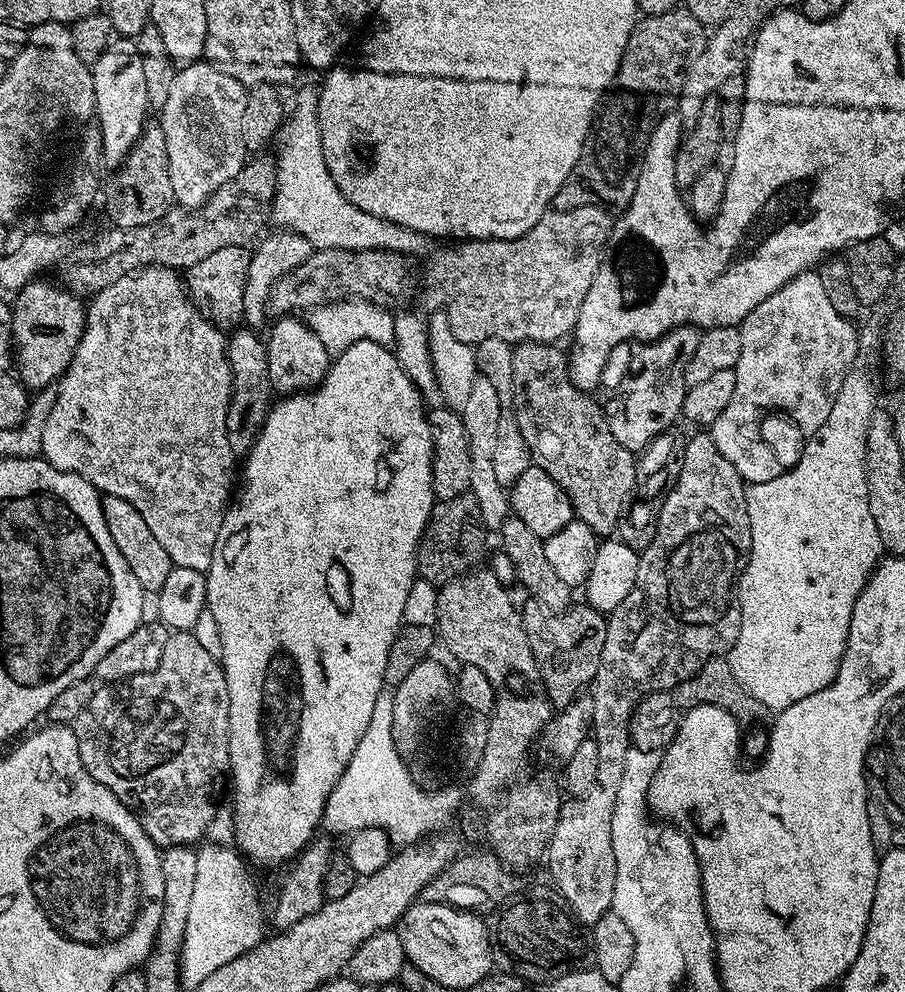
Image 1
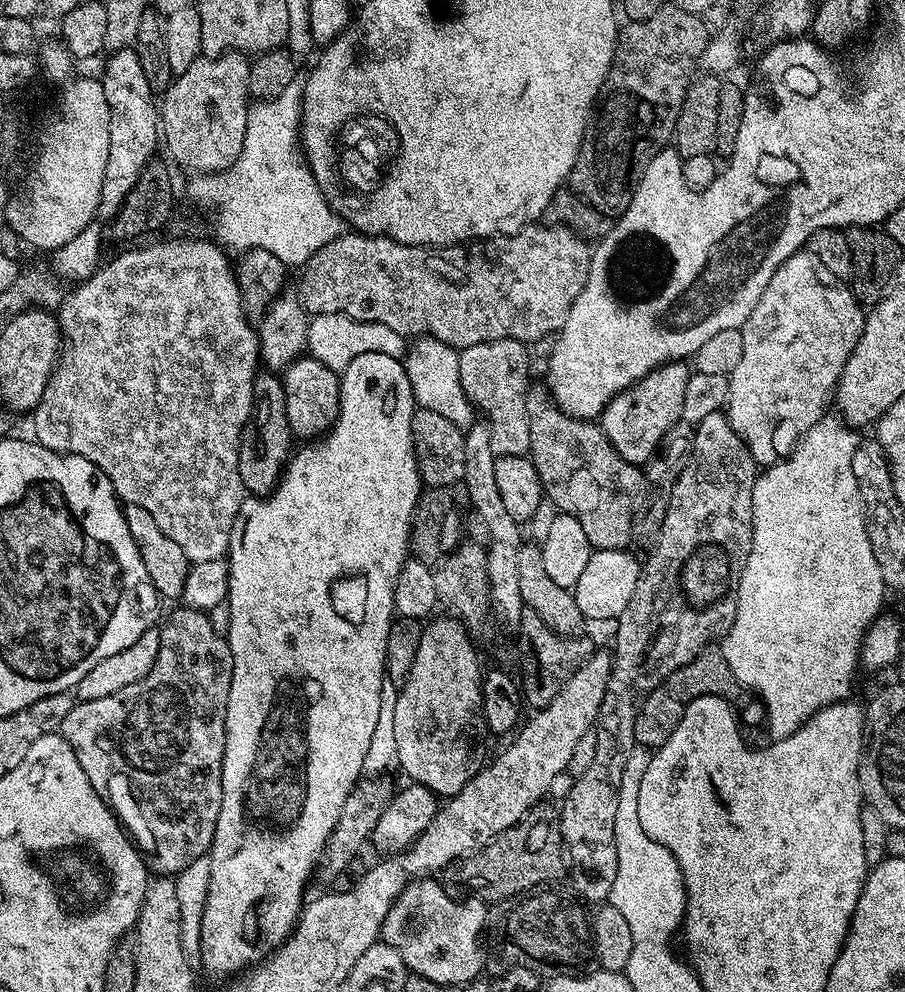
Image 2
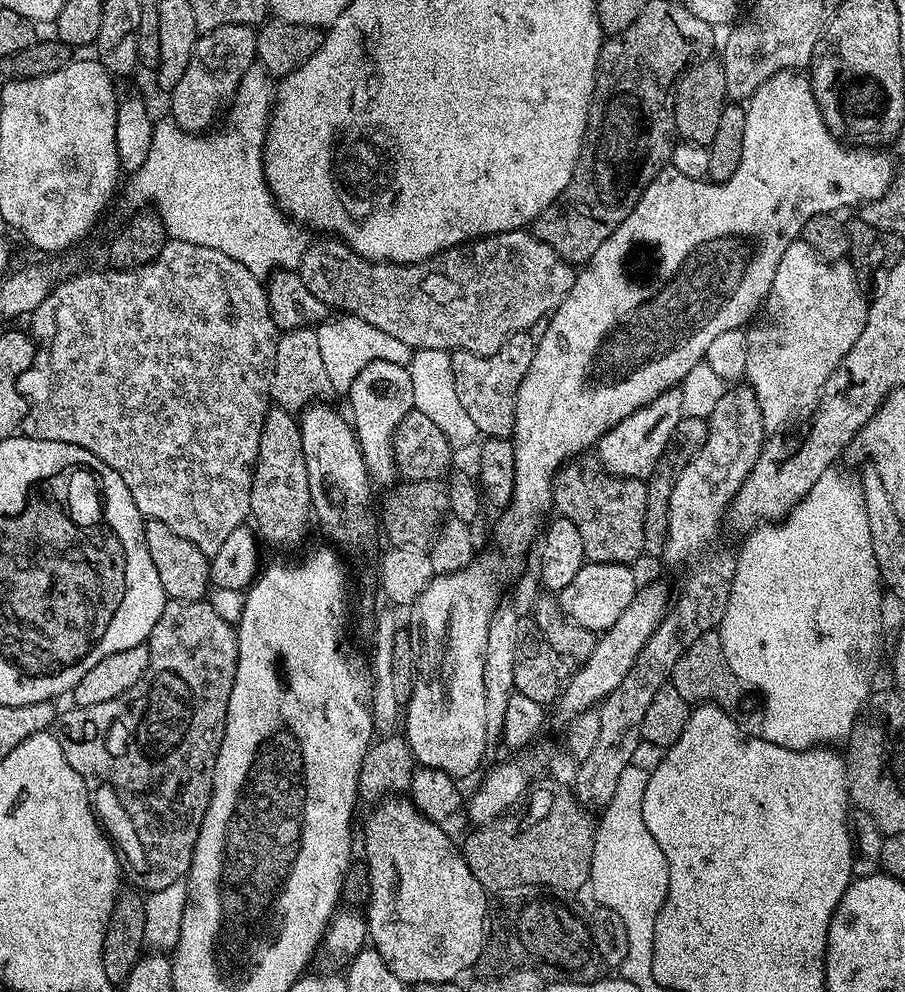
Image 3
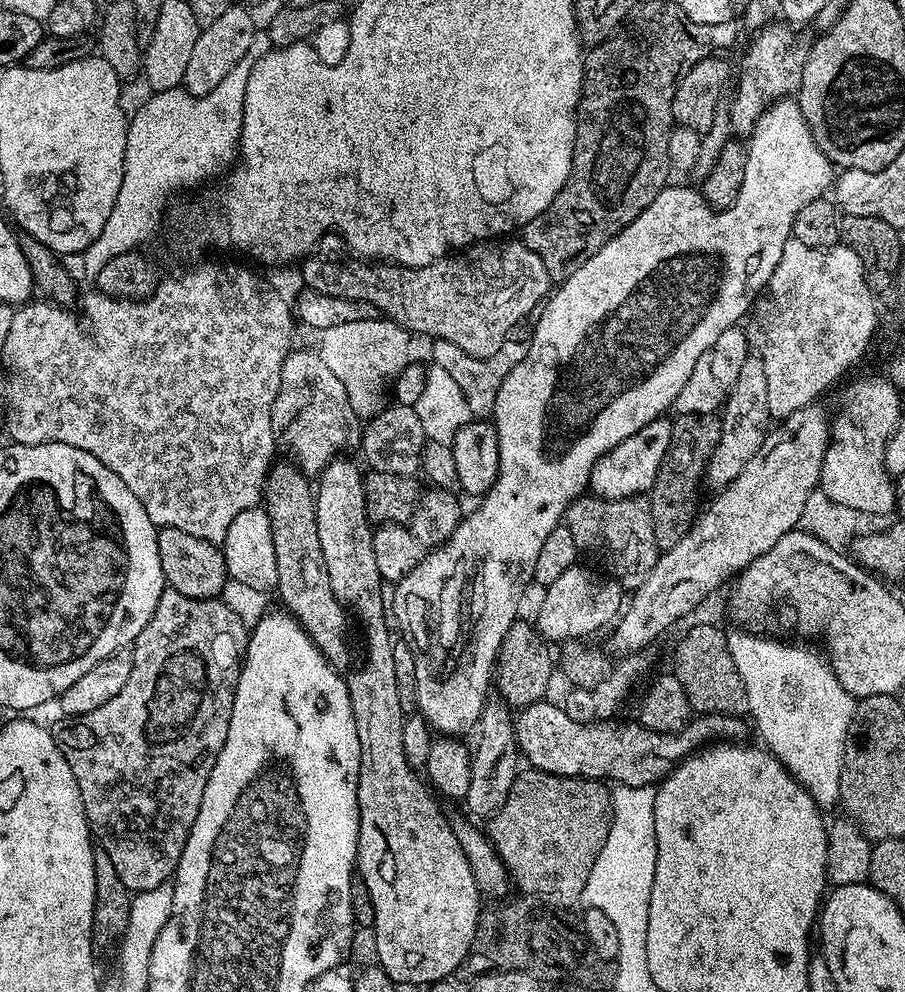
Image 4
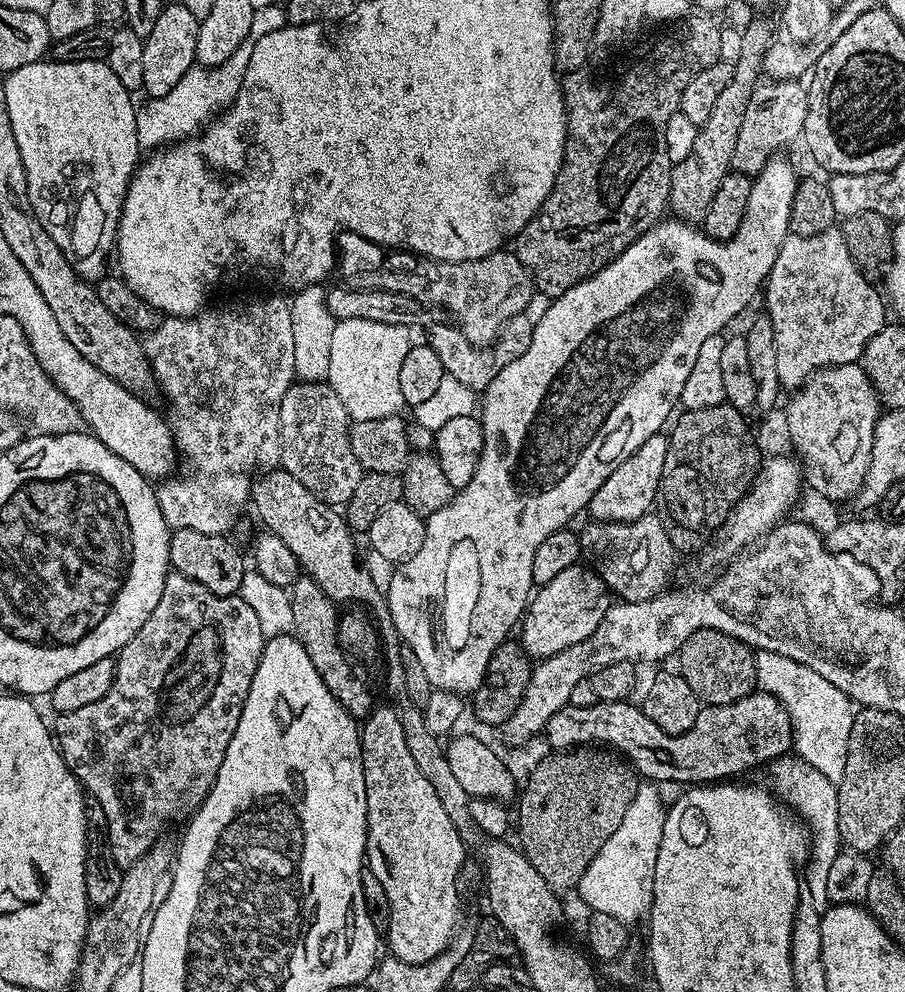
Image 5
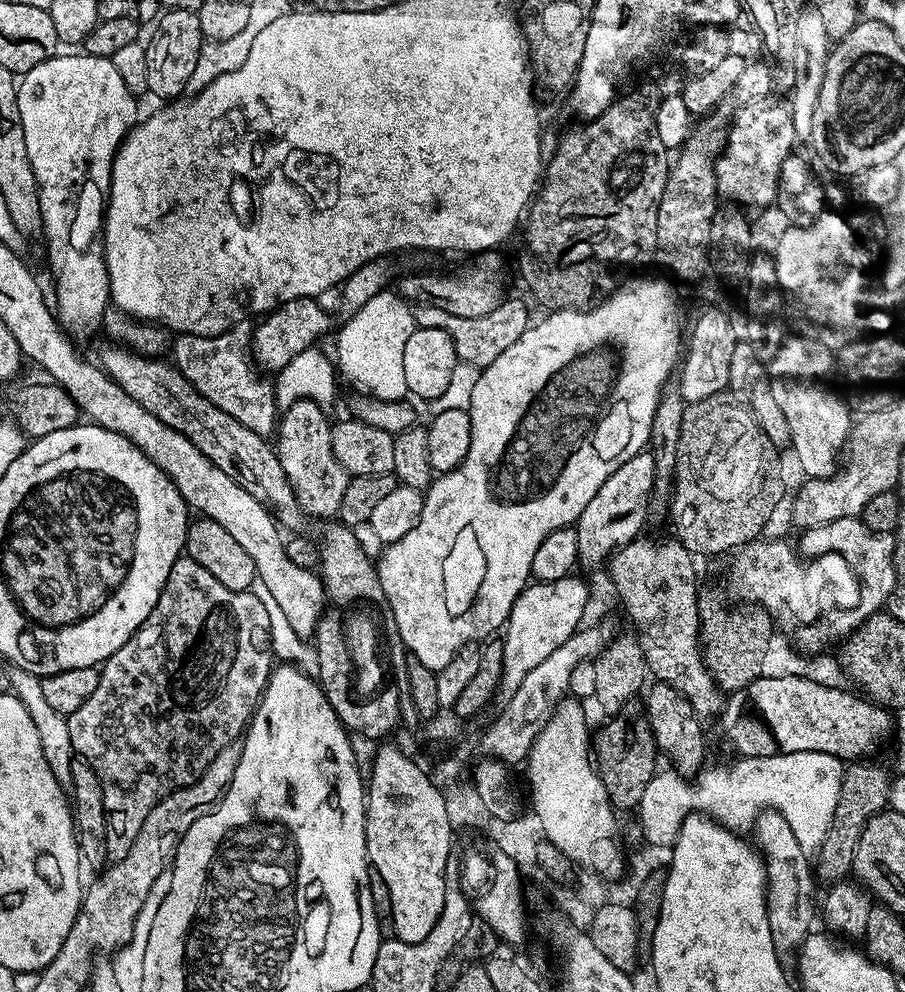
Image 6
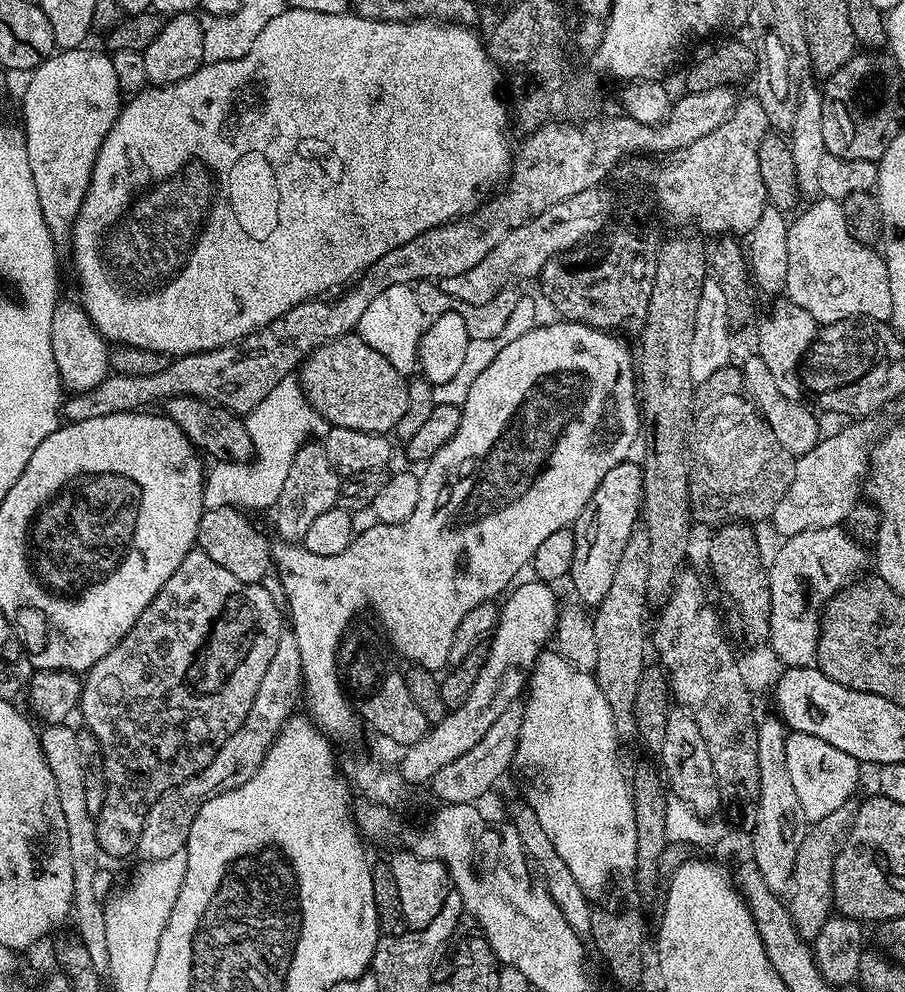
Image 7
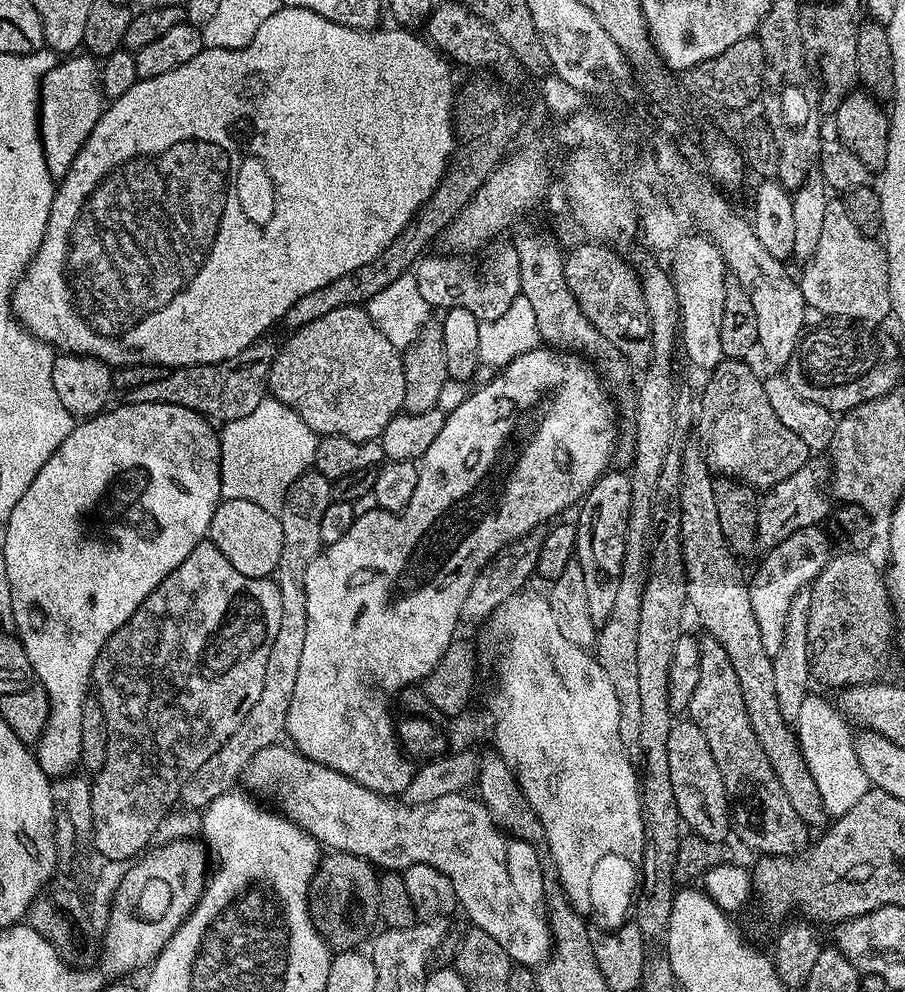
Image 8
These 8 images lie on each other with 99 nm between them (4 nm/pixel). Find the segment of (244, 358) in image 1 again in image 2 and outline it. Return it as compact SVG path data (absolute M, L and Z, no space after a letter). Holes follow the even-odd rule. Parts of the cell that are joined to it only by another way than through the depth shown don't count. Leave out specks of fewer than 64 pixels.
M272 370L261 371L253 390L252 413L248 425L242 430L238 446L238 474L244 483L245 493L266 496L284 475L284 465L294 451L294 437L286 418L286 398L281 377Z

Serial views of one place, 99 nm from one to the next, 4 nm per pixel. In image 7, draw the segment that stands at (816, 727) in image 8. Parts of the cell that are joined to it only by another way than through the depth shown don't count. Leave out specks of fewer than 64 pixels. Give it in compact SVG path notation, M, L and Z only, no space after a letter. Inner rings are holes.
M789 731L787 738L786 765L790 772L790 782L794 782L794 794L798 794L798 802L804 811L805 821L815 822L826 818L826 814L838 810L838 806L857 795L856 783L862 771L859 760L838 750L838 746L830 746L830 742L822 742L822 738L814 738L810 734Z

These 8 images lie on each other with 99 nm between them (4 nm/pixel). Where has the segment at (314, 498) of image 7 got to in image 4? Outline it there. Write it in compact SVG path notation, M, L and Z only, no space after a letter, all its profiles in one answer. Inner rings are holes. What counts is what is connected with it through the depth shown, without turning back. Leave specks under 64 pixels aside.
M316 350L289 352L282 366L282 382L278 386L272 415L276 418L284 416L283 435L285 432L289 446L296 448L295 463L309 478L323 472L330 461L337 459L339 448L352 448L355 444L357 447L362 440L362 420L354 406L350 406L350 398L346 398L346 386L338 382L338 377Z

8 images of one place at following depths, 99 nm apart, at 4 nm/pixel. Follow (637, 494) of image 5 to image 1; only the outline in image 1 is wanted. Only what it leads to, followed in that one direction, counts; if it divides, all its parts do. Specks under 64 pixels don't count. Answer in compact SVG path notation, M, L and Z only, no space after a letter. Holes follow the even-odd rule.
M681 326L637 347L640 349L633 354L624 381L606 403L610 434L614 434L614 438L626 446L626 450L634 454L643 452L654 437L669 431L675 425L672 423L681 419L684 396L689 386L686 382L686 366L694 350L698 350L701 335L701 329L695 326Z

